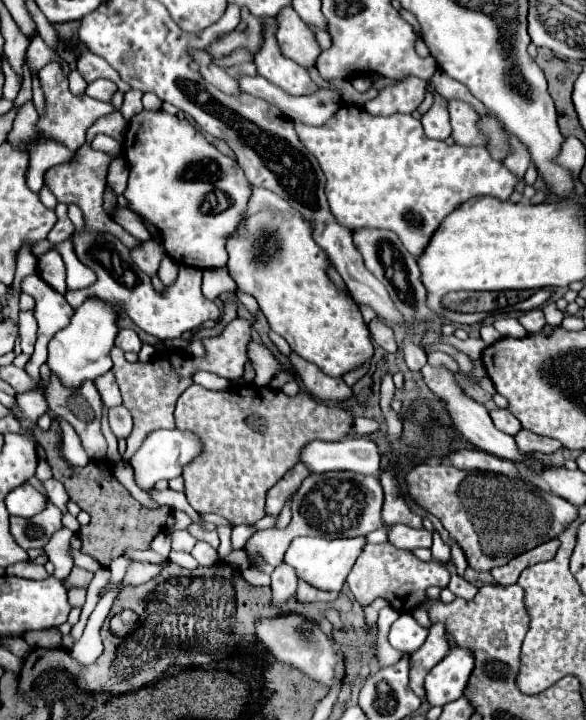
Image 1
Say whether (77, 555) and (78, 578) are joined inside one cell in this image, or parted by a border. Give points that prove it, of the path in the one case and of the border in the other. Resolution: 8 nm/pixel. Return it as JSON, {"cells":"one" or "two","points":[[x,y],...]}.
{"cells":"two","points":[[74,566],[80,567],[81,569],[86,569],[87,571],[91,571],[94,574]]}

